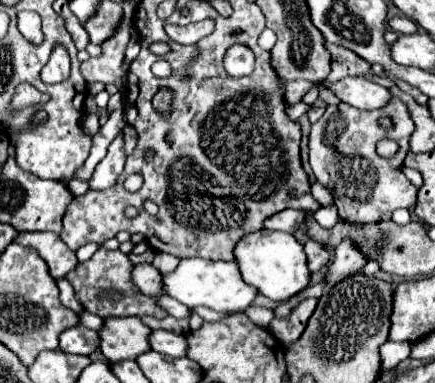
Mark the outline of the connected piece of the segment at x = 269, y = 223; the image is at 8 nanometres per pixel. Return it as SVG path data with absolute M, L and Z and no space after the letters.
M288 208L284 212L278 212L276 216L270 216L266 220L264 228L268 228L268 230L282 230L282 232L294 234L302 224L304 224L304 212Z

